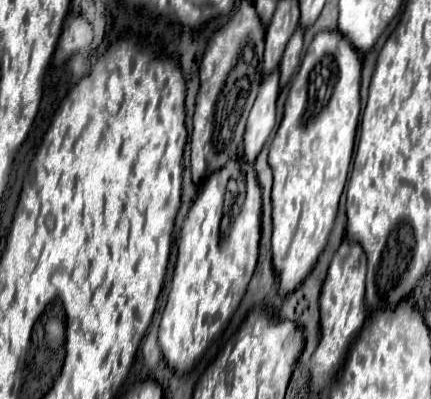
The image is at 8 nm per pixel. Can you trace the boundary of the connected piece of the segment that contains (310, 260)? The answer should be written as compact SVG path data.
M318 33L310 43L298 73L290 83L290 93L284 107L284 117L280 129L270 147L268 163L274 171L274 187L272 187L272 255L274 255L274 271L278 275L278 291L280 295L294 293L302 281L314 269L320 253L324 251L330 231L336 221L340 197L348 179L354 139L360 115L360 71L362 57L360 53L344 39L340 33Z

